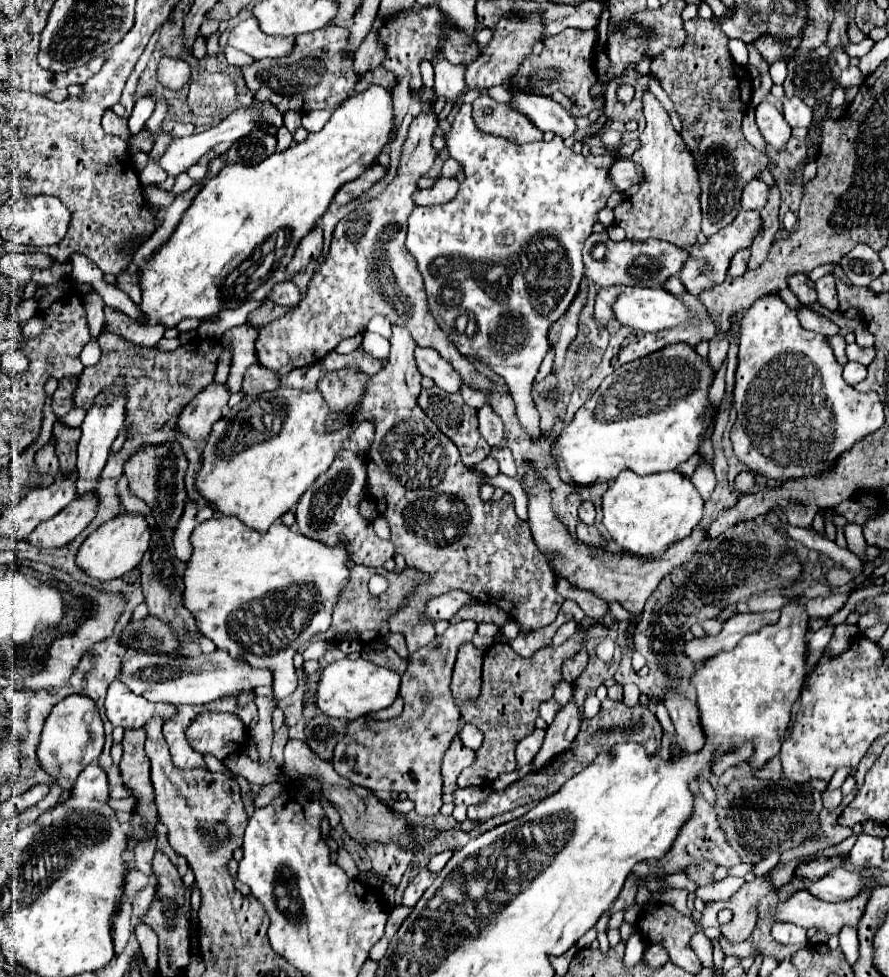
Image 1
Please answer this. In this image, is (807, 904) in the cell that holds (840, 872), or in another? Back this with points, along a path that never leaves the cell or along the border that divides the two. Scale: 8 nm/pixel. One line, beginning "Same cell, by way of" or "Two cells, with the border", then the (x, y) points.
Two cells, with the border (804, 888), (817, 899), (828, 902), (851, 899), (861, 889), (871, 888)

